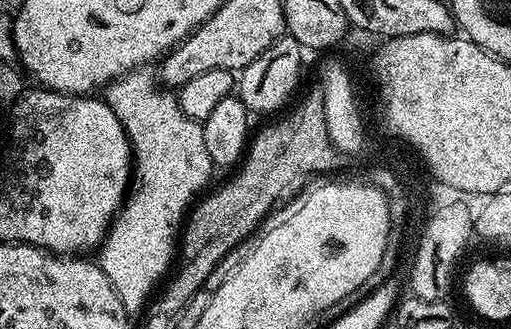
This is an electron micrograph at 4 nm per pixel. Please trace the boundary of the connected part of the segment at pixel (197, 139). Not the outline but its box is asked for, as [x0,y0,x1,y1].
[97,69,213,313]

